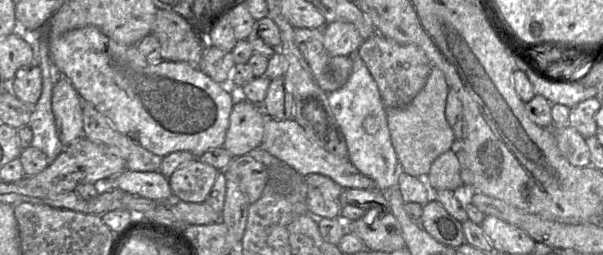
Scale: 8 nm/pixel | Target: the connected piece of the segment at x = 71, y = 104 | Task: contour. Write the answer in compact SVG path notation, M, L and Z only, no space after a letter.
M64 76L52 92L52 112L59 139L66 147L83 136L83 100Z

